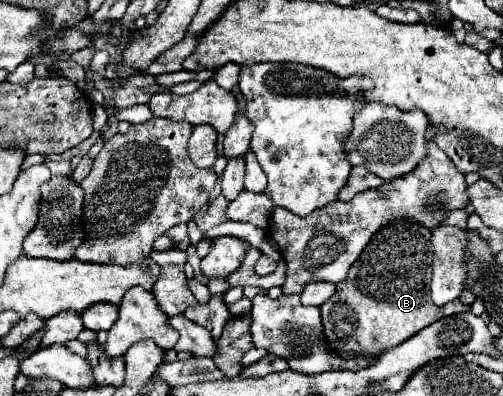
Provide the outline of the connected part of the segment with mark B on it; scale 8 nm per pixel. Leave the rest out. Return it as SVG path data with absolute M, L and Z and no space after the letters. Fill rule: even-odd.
M396 219L370 239L350 267L348 277L336 283L336 295L320 307L330 349L346 355L376 355L404 343L442 317L470 311L470 305L458 299L442 307L432 303L430 279L434 251L430 237L432 231L428 227L410 219Z

